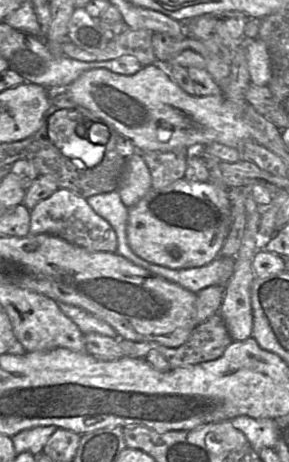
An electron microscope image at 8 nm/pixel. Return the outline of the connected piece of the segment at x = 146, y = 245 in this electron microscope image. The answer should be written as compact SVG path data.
M185 177L160 188L151 188L139 202L129 208L127 239L131 250L147 262L183 269L206 265L220 255L220 250L231 227L231 203L228 192L207 182L189 181Z

